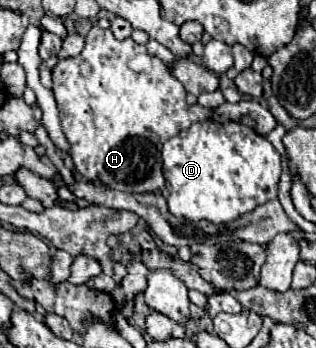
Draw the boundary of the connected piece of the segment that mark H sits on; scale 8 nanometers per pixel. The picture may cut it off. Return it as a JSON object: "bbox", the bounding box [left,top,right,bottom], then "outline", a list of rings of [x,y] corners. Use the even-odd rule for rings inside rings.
{"bbox":[52,26,212,192],"outline":[[[94,26],[86,36],[84,50],[78,56],[64,58],[54,66],[52,90],[58,102],[62,130],[70,142],[70,156],[78,174],[82,174],[86,180],[100,180],[102,184],[122,192],[160,192],[164,186],[160,156],[162,144],[194,122],[212,118],[212,112],[198,104],[188,106],[184,86],[170,74],[168,66],[160,58],[150,56],[150,68],[134,70],[132,60],[138,54],[146,54],[142,44],[136,44],[132,38],[116,40],[110,30]]]}

